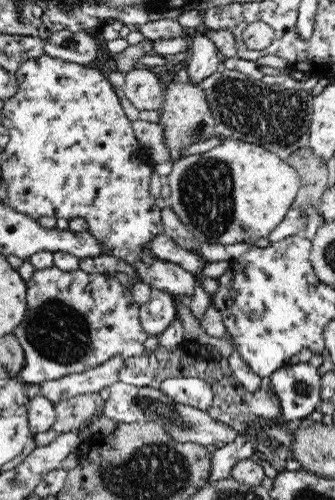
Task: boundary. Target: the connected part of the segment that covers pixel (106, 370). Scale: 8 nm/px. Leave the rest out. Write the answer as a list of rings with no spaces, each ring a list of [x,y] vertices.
[[[112,356],[106,362],[85,370],[84,372],[66,375],[56,380],[41,382],[41,393],[50,402],[68,400],[76,394],[99,392],[106,386],[112,386],[119,381],[119,370],[123,363],[123,356]]]

